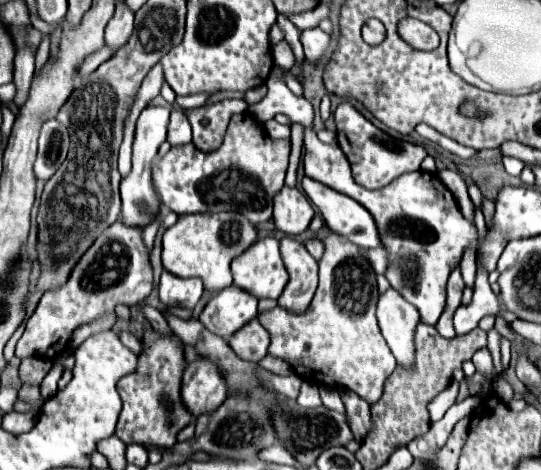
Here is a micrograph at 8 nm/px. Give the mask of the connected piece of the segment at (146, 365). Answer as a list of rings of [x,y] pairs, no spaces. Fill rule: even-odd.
[[[152,326],[144,330],[142,344],[144,348],[138,356],[136,370],[118,382],[122,412],[116,424],[116,436],[126,444],[154,444],[172,448],[176,444],[176,434],[194,422],[194,416],[184,406],[180,394],[182,372],[186,368],[184,344],[176,334],[166,336]]]

